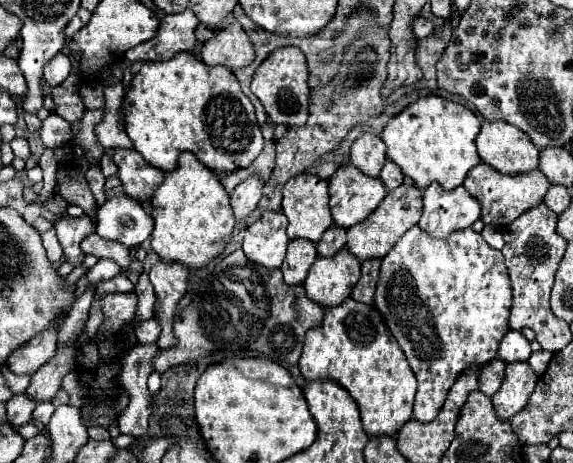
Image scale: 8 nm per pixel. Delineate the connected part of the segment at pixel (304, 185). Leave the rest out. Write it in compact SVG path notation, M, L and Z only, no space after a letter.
M304 172L294 176L282 190L284 198L282 198L282 210L288 218L288 238L306 238L312 242L318 242L322 238L322 234L334 224L332 216L330 216L330 208L328 208L328 180L312 174L312 172Z

